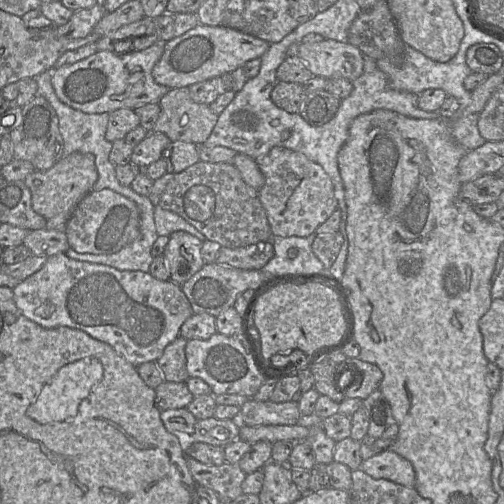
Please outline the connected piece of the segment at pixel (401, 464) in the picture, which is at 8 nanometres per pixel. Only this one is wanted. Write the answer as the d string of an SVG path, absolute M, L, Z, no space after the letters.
M385 449L363 460L361 470L374 479L386 479L405 487L415 488L416 474L413 465L391 449Z

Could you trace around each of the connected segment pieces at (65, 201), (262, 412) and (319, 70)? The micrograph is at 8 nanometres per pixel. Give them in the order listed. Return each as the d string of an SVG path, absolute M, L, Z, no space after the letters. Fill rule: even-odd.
M76 152L64 156L45 171L30 173L24 182L31 191L34 211L47 221L45 229L64 229L79 202L89 194L98 179L95 157L91 153Z
M248 399L240 407L237 421L248 426L295 425L300 417L298 401L275 403Z
M323 39L316 43L307 43L301 41L294 44L288 50L288 56L299 56L308 66L309 70L315 76L321 76L326 79L345 78L351 83L363 74L364 54L357 47L348 42L339 42L332 39Z

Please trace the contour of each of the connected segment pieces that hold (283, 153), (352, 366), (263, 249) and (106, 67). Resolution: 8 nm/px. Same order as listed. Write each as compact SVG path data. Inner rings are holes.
M274 147L256 163L265 183L258 190L274 237L307 237L338 209L333 183L325 170L304 154Z
M347 357L347 358L348 358L348 360L347 360L348 366L347 366L347 368L343 369L343 371L346 370L346 369L352 370L353 371L353 379L352 379L352 382L351 382L350 385L348 385L348 386L344 386L344 385L340 386L340 390L345 395L346 398L359 398L361 400L364 400L373 391L375 391L376 389L379 389L381 381L383 379L383 373L379 369L379 367L376 366L375 364L362 361L362 360L358 359L358 358L350 358L350 357Z
M259 242L240 248L221 247L215 263L242 270L261 270L274 253L271 242Z
M164 43L127 53L97 51L95 54L52 71L52 85L58 99L66 105L88 114L111 113L118 109L136 109L148 103L158 103L169 88L158 84L152 71L164 51Z

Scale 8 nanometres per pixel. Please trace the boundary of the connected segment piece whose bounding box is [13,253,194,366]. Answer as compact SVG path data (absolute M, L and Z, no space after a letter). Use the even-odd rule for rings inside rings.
M58 253L47 257L43 267L20 281L13 288L14 302L22 314L40 326L51 329L60 326L86 332L109 344L133 366L156 361L164 349L180 336L183 323L194 312L181 285L171 280L159 280L149 272L119 270L110 266L78 261Z

